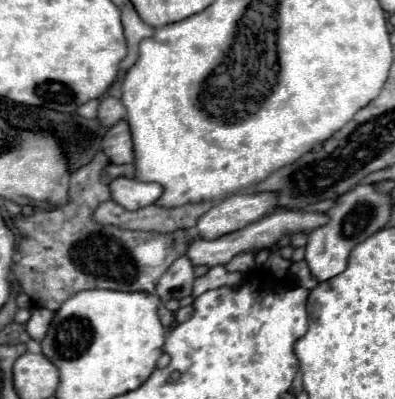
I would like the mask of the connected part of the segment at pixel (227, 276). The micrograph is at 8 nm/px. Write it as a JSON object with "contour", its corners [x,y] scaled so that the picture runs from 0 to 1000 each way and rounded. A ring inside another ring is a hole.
{"contour":[[[539,667],[529,672],[529,682],[519,692],[504,692],[489,712],[489,732],[484,742],[499,747],[524,727],[539,722],[559,722],[559,717],[590,717],[590,712],[610,712],[615,687],[610,682],[575,682],[570,667]]]}

